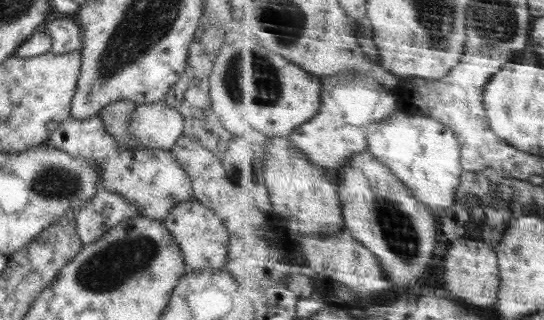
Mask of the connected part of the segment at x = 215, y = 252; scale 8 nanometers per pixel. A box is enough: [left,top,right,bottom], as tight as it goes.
[162,200,229,271]

